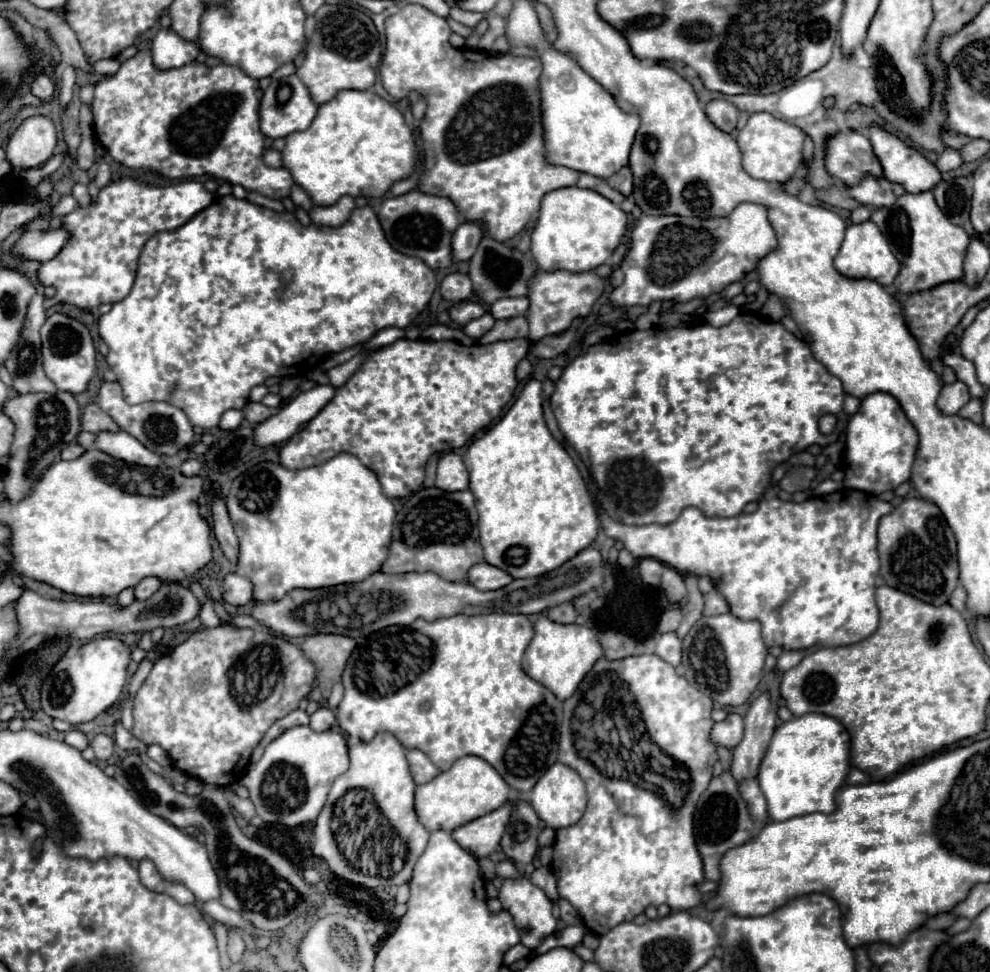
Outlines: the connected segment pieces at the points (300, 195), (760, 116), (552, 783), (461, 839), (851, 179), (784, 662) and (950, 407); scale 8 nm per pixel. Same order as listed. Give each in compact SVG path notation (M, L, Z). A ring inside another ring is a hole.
M297 184L291 188L289 198L293 200L293 204L295 204L295 206L301 206L305 212L309 212L309 210L311 210L311 206L313 206L313 202L311 202L309 194L307 194L301 186L297 186Z
M769 112L751 114L749 122L745 124L745 128L737 136L737 144L743 154L745 172L753 178L783 184L785 180L793 178L799 170L803 138L805 138L805 134L801 132L801 128L797 128L785 120L773 118Z
M557 762L533 786L533 790L529 794L529 804L533 804L533 810L537 812L537 816L541 816L541 820L553 830L573 826L583 816L585 806L587 806L585 784L583 784L583 780L579 778L579 774L575 770L571 770L569 766Z
M511 800L501 808L459 826L457 830L453 830L453 838L465 850L471 850L475 858L491 856L499 846L499 840L505 832L505 824L509 824L509 812L513 812L515 802L517 800Z
M861 132L833 134L825 142L825 168L831 176L853 186L863 176L881 176L881 164L873 154L871 142Z
M785 650L777 658L777 668L781 668L781 670L793 668L793 666L797 666L805 658L805 654L807 654L807 650Z
M953 382L953 384L945 384L941 390L941 396L937 400L937 408L941 408L941 412L945 414L957 414L961 410L961 406L965 406L971 400L967 386L963 382Z

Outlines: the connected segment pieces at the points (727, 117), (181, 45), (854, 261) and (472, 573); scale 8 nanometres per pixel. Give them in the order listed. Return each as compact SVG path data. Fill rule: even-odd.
M711 100L711 102L707 102L705 104L705 114L723 132L731 132L737 126L737 118L739 118L737 106L733 106L727 100Z
M167 28L157 32L157 40L153 38L151 56L153 56L153 66L157 70L179 68L193 62L199 56L199 44L185 42L173 30Z
M867 220L861 224L849 224L847 226L845 238L843 238L841 248L835 256L835 268L849 278L869 278L869 280L875 280L877 284L889 288L901 266L897 264L897 258L893 256L885 236L881 236L879 228L871 220Z
M487 562L473 564L473 568L469 568L469 576L467 576L467 584L475 586L477 590L483 590L483 592L499 590L499 588L507 586L511 580L513 578L507 572L495 568L495 566L487 564Z

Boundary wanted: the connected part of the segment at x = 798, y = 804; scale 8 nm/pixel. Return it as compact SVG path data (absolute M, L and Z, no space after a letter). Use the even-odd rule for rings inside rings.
M815 712L779 724L757 772L771 820L789 820L793 816L805 816L805 812L833 812L835 792L845 784L851 766L849 748L849 734L831 716Z

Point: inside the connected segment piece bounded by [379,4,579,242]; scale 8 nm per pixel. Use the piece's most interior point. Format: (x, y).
(483, 144)

